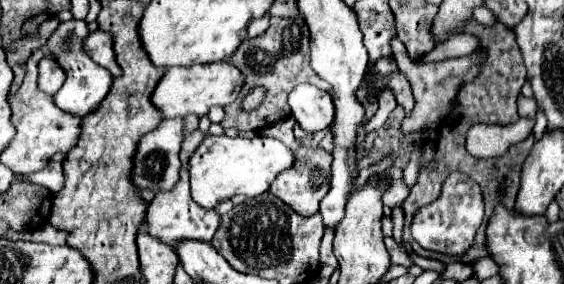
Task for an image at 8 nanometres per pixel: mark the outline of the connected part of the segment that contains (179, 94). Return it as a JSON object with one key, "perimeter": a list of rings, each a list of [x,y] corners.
{"perimeter":[[[228,61],[204,63],[204,67],[168,67],[160,83],[152,93],[152,103],[164,113],[164,117],[184,117],[188,113],[206,115],[210,107],[226,107],[236,101],[238,93],[244,87],[244,77],[238,67],[232,67]]]}

